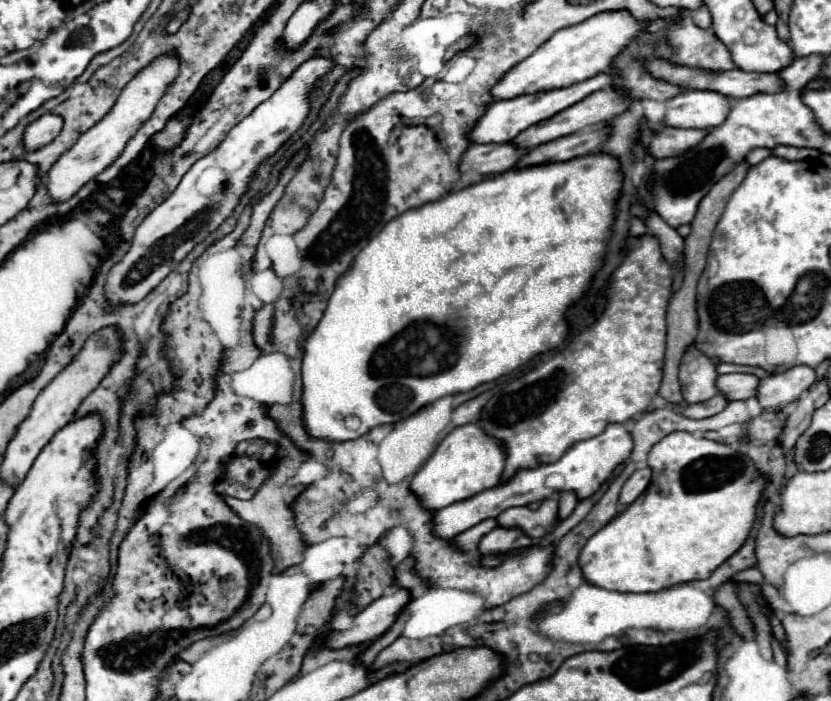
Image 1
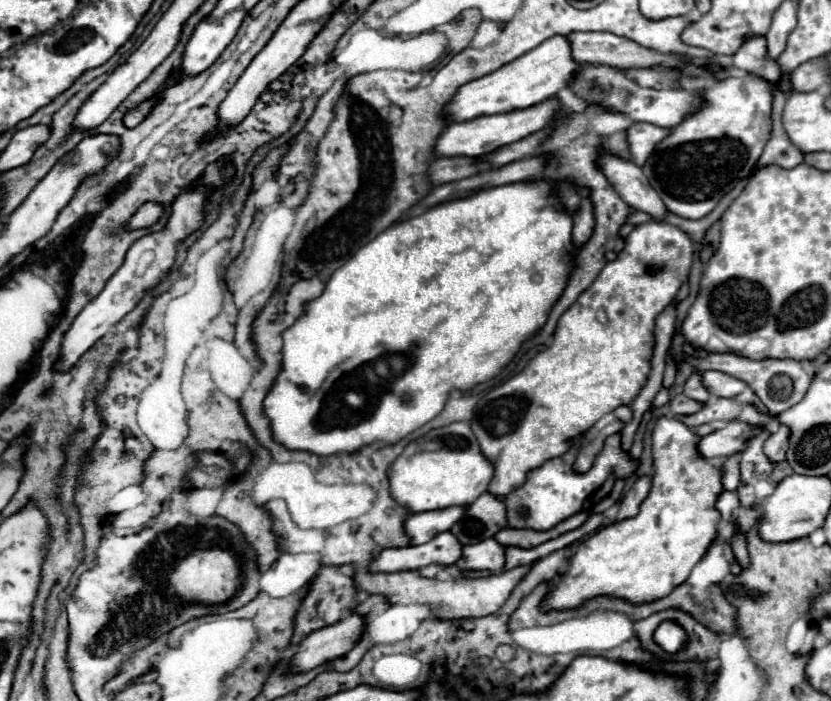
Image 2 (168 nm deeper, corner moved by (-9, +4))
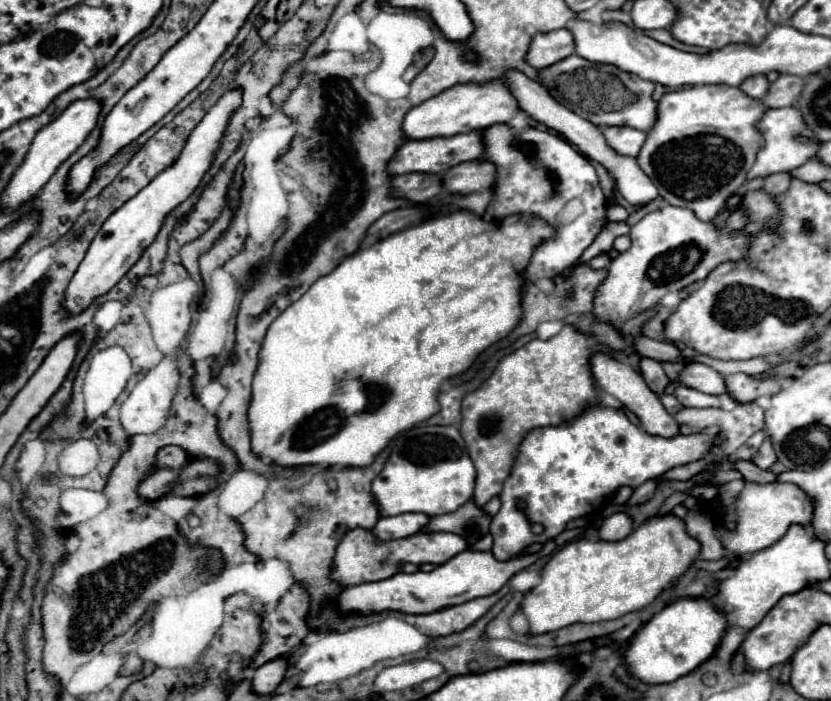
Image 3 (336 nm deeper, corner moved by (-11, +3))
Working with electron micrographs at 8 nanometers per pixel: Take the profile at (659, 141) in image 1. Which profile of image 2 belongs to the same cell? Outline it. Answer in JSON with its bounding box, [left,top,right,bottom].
[626,123,668,165]

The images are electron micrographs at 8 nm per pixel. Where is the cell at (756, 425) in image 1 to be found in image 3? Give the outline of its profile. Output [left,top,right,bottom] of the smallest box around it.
[492,406,716,560]

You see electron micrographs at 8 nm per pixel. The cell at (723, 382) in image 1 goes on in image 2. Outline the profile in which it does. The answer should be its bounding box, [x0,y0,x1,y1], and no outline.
[702,371,748,397]

